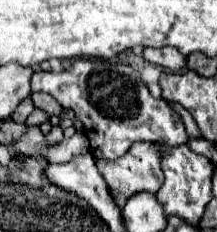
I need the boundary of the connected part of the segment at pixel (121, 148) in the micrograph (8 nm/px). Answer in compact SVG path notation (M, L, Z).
M78 59L74 61L74 67L62 73L34 71L30 85L34 93L50 93L62 107L70 107L76 113L84 123L92 147L90 151L96 159L118 159L134 141L166 141L166 145L180 145L188 139L182 119L164 99L154 99L140 81L140 73L128 65Z

